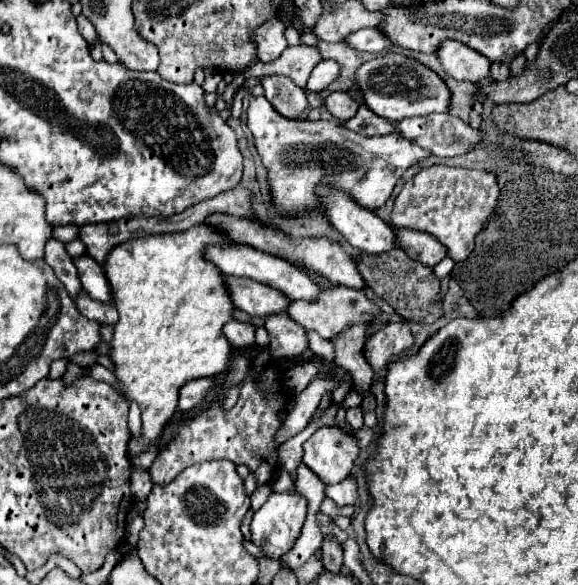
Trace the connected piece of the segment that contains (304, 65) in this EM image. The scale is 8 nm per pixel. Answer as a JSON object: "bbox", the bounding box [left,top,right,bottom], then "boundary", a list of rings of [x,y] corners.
{"bbox":[223,46,320,105],"boundary":[[[288,46],[274,62],[254,62],[254,66],[244,68],[240,72],[232,72],[232,82],[226,87],[223,98],[227,105],[232,104],[233,96],[238,87],[251,77],[266,76],[266,74],[282,74],[292,78],[300,88],[306,90],[308,76],[312,68],[320,62],[320,52],[316,46]]]}

